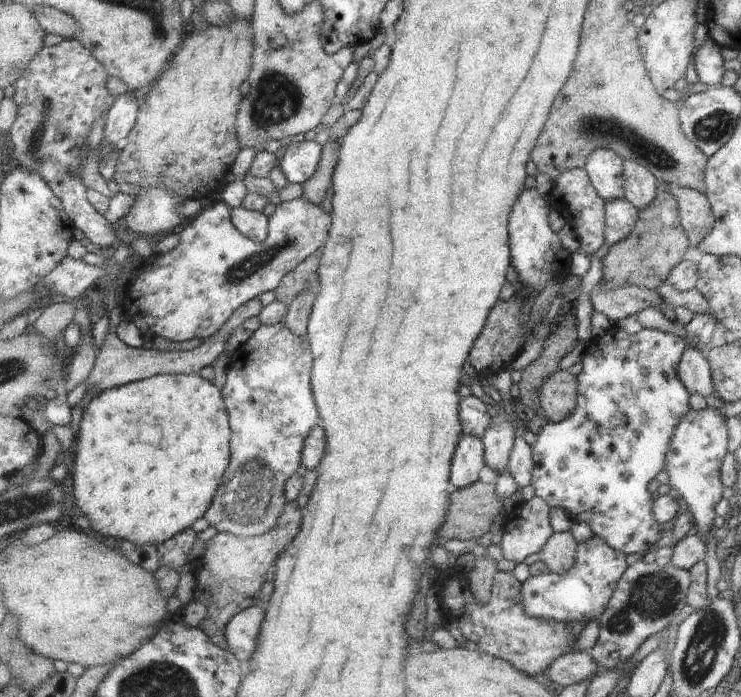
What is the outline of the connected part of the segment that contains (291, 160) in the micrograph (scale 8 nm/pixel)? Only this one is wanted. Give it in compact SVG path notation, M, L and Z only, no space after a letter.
M302 138L291 141L281 162L281 169L290 184L303 186L316 175L324 151L316 141Z

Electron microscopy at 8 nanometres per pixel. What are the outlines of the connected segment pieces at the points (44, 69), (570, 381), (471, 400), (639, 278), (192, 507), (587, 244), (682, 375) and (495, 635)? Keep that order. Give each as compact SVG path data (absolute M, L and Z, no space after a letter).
M65 39L58 45L44 47L40 55L30 62L28 70L15 86L13 100L18 104L19 114L16 125L10 132L9 139L14 144L14 157L21 166L38 173L49 182L54 192L62 199L66 212L74 219L78 229L82 229L86 236L96 246L117 246L118 236L114 226L100 214L88 200L88 187L81 177L81 169L85 162L88 136L98 120L102 120L117 103L117 97L109 87L111 74L108 69L94 56L94 53L80 39Z
M560 370L542 388L542 414L551 423L563 422L578 408L578 396L578 377L567 370Z
M478 396L465 397L461 404L461 419L465 435L474 435L483 439L493 426L490 405Z
M660 179L657 185L657 197L653 203L640 210L633 233L626 236L625 240L610 245L606 256L600 260L600 280L608 290L634 284L656 291L658 286L667 281L672 268L684 261L690 240L682 228L678 202L668 190L668 183Z
M198 374L156 375L117 389L107 390L94 397L87 406L80 426L77 458L73 470L75 502L91 521L91 530L98 531L104 536L121 538L122 541L132 541L137 545L157 545L168 542L181 532L192 529L201 518L206 517L233 462L233 424L225 403L225 396L222 390L218 390L218 386Z
M576 168L566 172L558 181L554 181L547 200L552 209L557 209L576 231L581 250L585 250L588 257L594 256L605 241L605 201L594 186L588 170Z
M686 347L678 364L678 378L686 386L689 394L700 394L704 398L714 398L711 369L705 352Z
M455 570L455 575L447 580L444 593L444 614L448 614L451 618L456 618L459 621L463 634L472 642L481 645L481 649L490 653L492 656L509 660L518 670L540 678L546 675L546 670L558 660L569 653L577 653L578 637L572 628L567 624L562 624L558 620L540 620L540 618L532 618L526 614L524 604L522 604L522 586L523 583L518 580L512 573L500 571L495 578L494 600L481 603L478 597L471 589L469 575L466 572Z

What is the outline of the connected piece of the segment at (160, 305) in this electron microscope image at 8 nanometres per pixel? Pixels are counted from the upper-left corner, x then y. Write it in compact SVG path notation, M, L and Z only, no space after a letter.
M296 199L293 201L284 201L282 204L277 205L277 209L273 216L270 217L271 220L271 231L269 237L263 242L258 243L252 240L245 233L238 230L237 225L234 224L232 219L233 208L231 208L226 202L217 201L214 202L214 206L211 209L201 211L199 216L188 225L186 229L182 232L182 240L180 244L167 255L161 255L158 257L153 254L147 258L145 264L138 267L135 271L130 274L130 279L128 280L127 290L122 292L124 296L124 301L120 305L119 314L116 319L120 316L125 316L128 320L133 321L142 335L146 338L153 338L156 336L162 336L162 338L167 338L168 340L173 340L174 342L188 342L188 340L194 340L194 338L204 338L208 339L217 335L222 327L228 324L229 320L233 318L236 312L241 309L246 303L249 303L254 298L262 296L264 292L270 292L270 290L276 291L278 287L281 286L282 281L291 272L294 272L306 259L309 259L312 255L315 255L326 242L328 242L328 236L330 236L330 226L332 226L332 216L328 212L324 212L320 205L315 205L306 199Z

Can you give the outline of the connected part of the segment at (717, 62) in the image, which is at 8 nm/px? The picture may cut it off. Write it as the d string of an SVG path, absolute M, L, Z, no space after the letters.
M711 39L694 50L694 70L700 77L699 82L714 88L721 86L725 73L723 55L723 48Z

